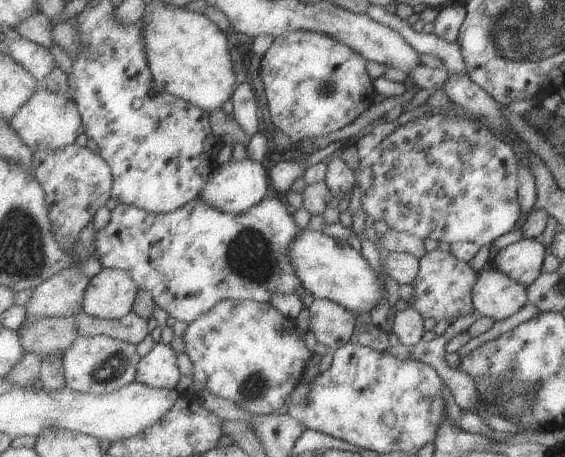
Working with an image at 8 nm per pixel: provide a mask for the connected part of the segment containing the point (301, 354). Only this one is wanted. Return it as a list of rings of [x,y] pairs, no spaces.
[[[230,299],[219,301],[217,304],[214,304],[214,307],[210,309],[209,312],[206,312],[196,321],[189,324],[187,332],[183,335],[183,341],[186,351],[185,356],[192,362],[193,379],[201,383],[205,389],[214,393],[216,396],[231,400],[236,407],[240,407],[254,416],[260,414],[273,414],[274,412],[278,412],[278,409],[280,409],[282,405],[289,404],[293,391],[297,388],[297,385],[301,383],[302,379],[304,379],[304,371],[306,371],[308,361],[310,361],[310,357],[312,357],[313,354],[313,352],[308,349],[304,336],[298,333],[298,327],[296,327],[294,318],[290,319],[290,317],[286,317],[286,314],[278,311],[278,308],[270,302],[257,302],[254,300],[240,301]]]

